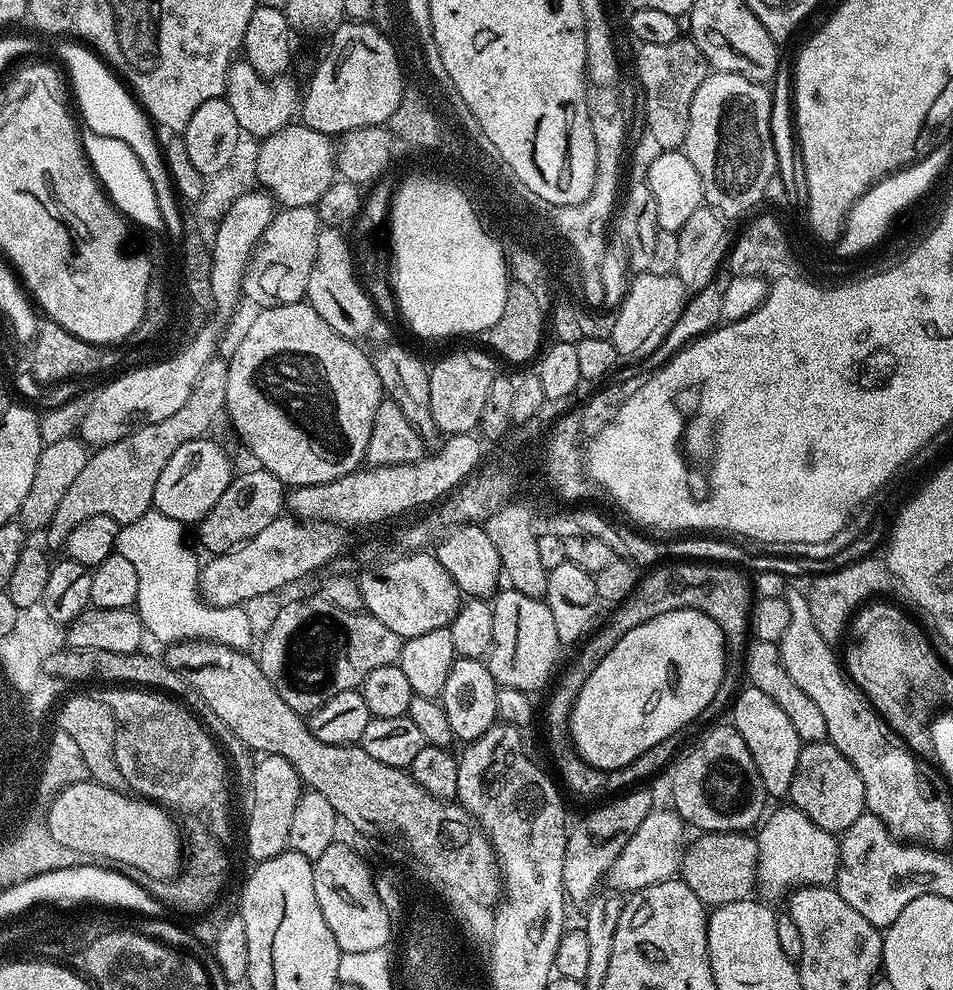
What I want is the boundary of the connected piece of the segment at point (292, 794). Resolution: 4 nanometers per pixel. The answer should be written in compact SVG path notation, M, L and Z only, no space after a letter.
M261 755L256 760L256 769L250 785L252 805L248 808L248 852L253 861L269 860L288 848L290 817L302 791L299 774L281 756Z

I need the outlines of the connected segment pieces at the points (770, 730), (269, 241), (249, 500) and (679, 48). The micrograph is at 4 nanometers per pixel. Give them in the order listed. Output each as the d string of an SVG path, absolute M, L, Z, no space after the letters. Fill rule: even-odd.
M751 686L741 687L735 693L730 704L731 712L731 727L735 728L738 734L742 734L742 742L746 742L746 750L750 750L754 766L758 766L758 774L762 778L765 793L769 797L787 797L802 747L790 718L786 718L786 713L778 707L778 702L774 702L774 698L762 694L762 690Z
M281 207L273 215L263 240L256 245L250 267L244 271L243 295L249 296L260 308L301 303L308 294L310 270L314 270L321 227L315 207Z
M263 470L256 472L244 472L233 475L230 486L214 502L214 506L204 515L204 519L199 521L200 544L208 551L208 554L219 554L230 552L234 548L246 543L254 534L266 530L279 520L286 508L286 485L274 474Z
M681 38L674 42L666 42L666 46L652 45L645 48L640 64L645 88L648 88L648 101L644 108L651 116L651 121L646 125L646 132L652 135L657 149L683 149L690 118L690 102L694 102L698 86L702 86L702 82L708 77L708 60L692 39Z

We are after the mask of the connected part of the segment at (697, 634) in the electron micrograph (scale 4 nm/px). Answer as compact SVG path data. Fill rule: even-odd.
M670 610L634 626L634 630L618 638L618 646L594 666L590 678L581 685L578 698L572 703L572 711L568 713L568 735L572 747L590 766L607 772L634 762L638 754L646 754L650 746L658 746L658 742L683 733L683 728L695 716L711 709L725 667L726 645L722 630L714 618L698 610Z

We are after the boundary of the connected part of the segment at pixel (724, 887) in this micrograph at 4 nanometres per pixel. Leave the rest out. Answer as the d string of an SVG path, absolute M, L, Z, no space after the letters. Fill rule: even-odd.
M706 832L697 837L693 844L691 841L685 847L684 855L680 857L679 875L684 884L690 886L709 909L749 899L757 887L758 846L755 835L748 832Z

